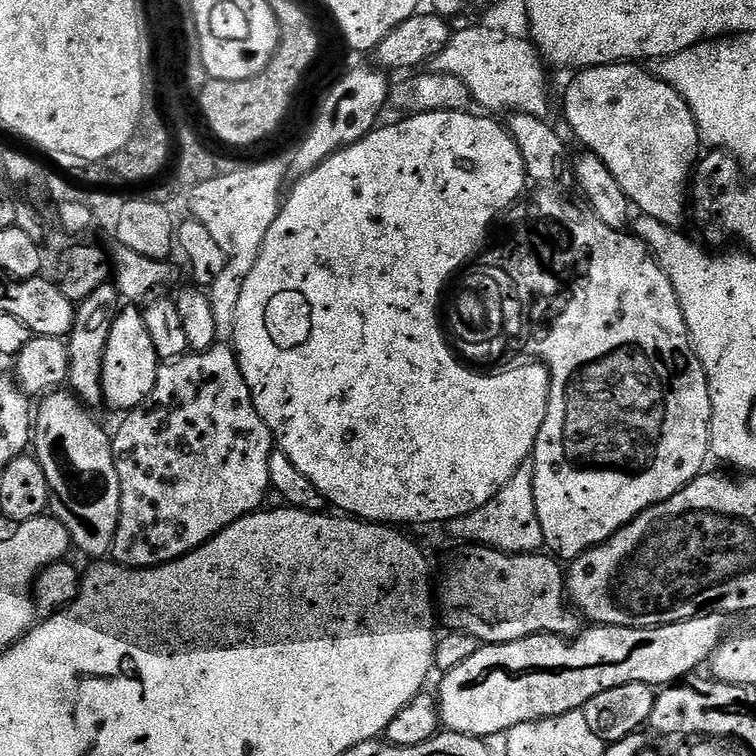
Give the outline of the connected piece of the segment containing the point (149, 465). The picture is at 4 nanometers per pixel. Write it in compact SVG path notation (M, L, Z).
M217 342L204 352L189 351L177 360L161 363L160 369L156 371L154 390L150 390L148 397L121 420L124 421L121 422L116 436L114 432L111 437L114 470L118 470L120 487L120 513L110 553L115 563L123 564L125 568L157 568L159 564L168 564L171 560L182 558L186 553L193 552L217 536L226 526L257 511L263 505L260 503L263 502L264 495L269 495L268 462L274 450L272 431L268 429L266 422L262 422L252 401L250 386L246 386L246 378L242 378L235 351L227 343Z

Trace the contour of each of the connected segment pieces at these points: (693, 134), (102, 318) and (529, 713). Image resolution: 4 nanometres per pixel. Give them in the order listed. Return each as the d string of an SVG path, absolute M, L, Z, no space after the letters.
M636 62L603 64L575 73L564 92L563 119L574 130L576 140L584 143L614 174L618 186L626 194L629 204L643 215L658 218L667 228L679 229L686 220L686 197L690 192L690 177L702 152L700 131L694 122L690 106L666 82L662 82L647 67Z
M111 283L102 285L94 294L79 301L75 305L76 317L72 323L72 331L66 337L68 345L68 384L77 400L85 406L100 404L104 399L104 391L100 385L102 378L102 358L106 350L106 338L109 337L112 319L118 311L118 297Z
M718 612L695 616L682 622L663 624L653 628L627 628L598 624L588 626L579 634L565 638L551 634L527 636L518 642L486 644L462 666L443 673L444 681L438 691L440 723L449 732L464 732L467 736L485 737L507 732L520 723L531 720L550 719L551 716L583 709L592 698L614 686L646 684L667 686L675 684L695 673L699 664L707 665L712 654L726 635L725 617Z

